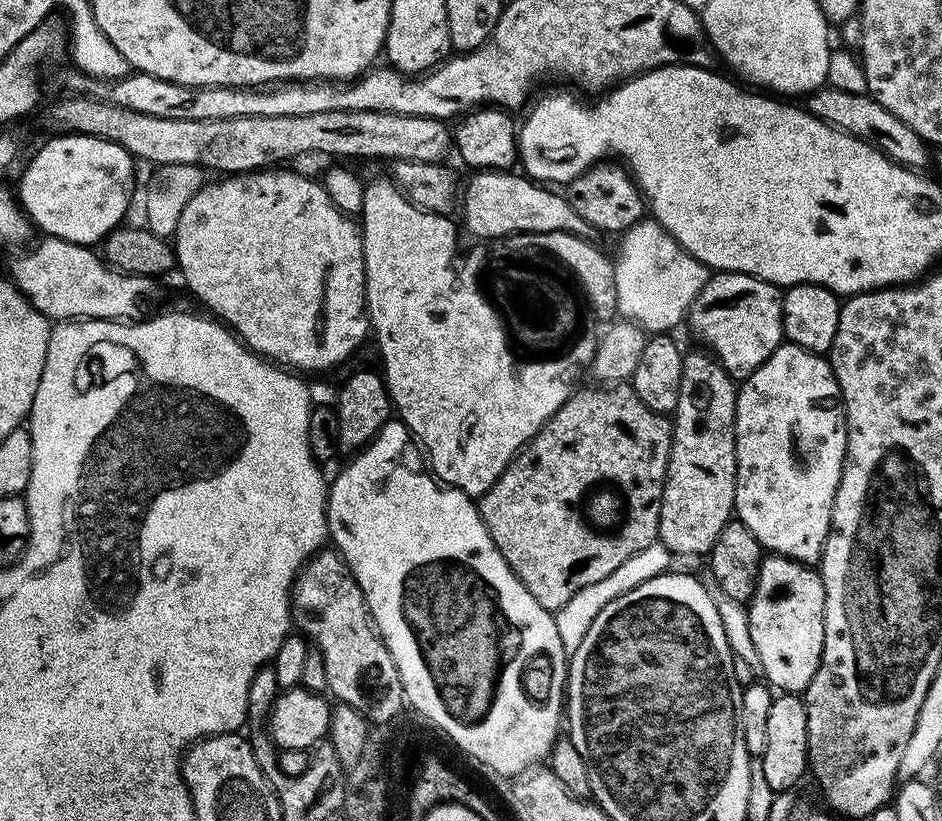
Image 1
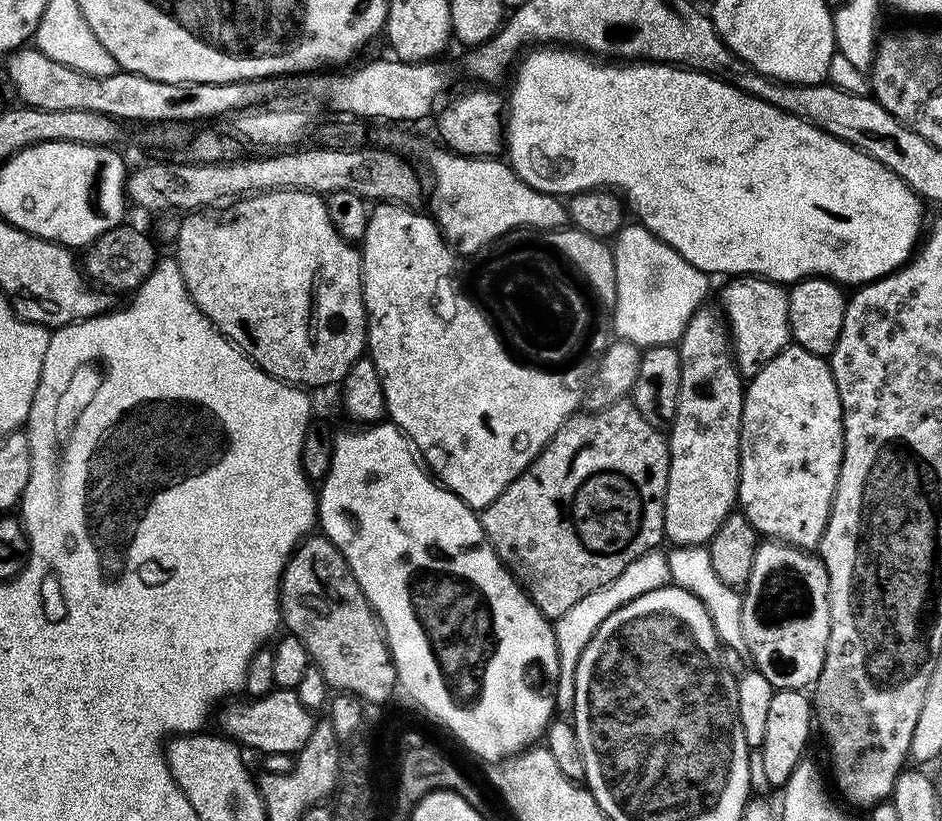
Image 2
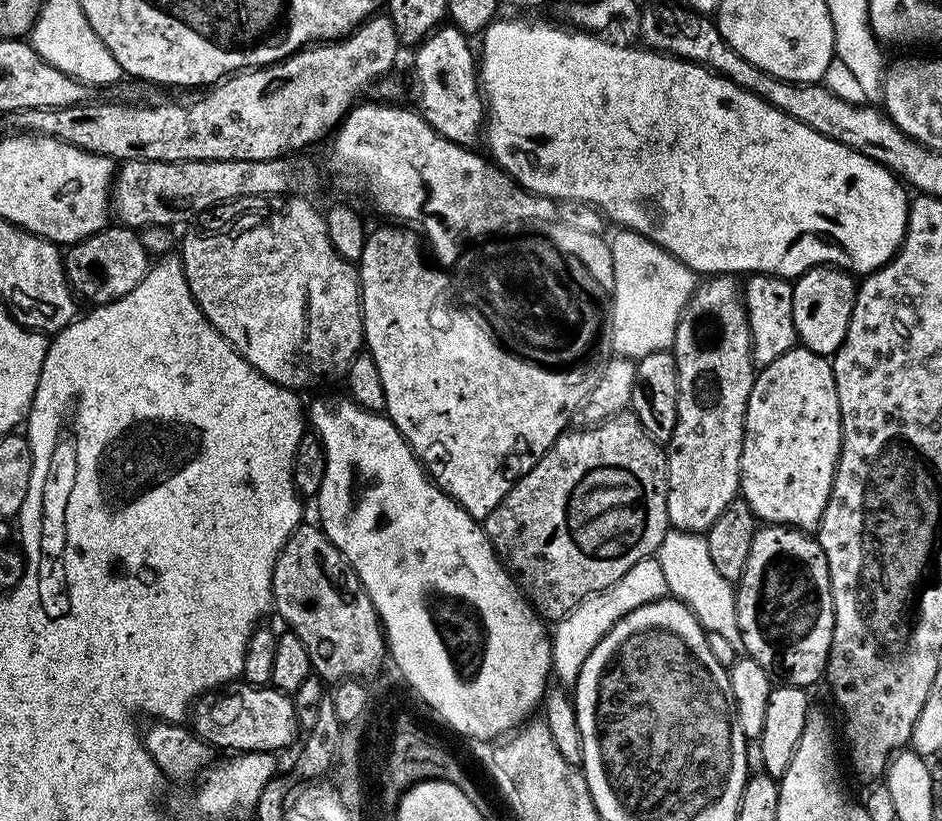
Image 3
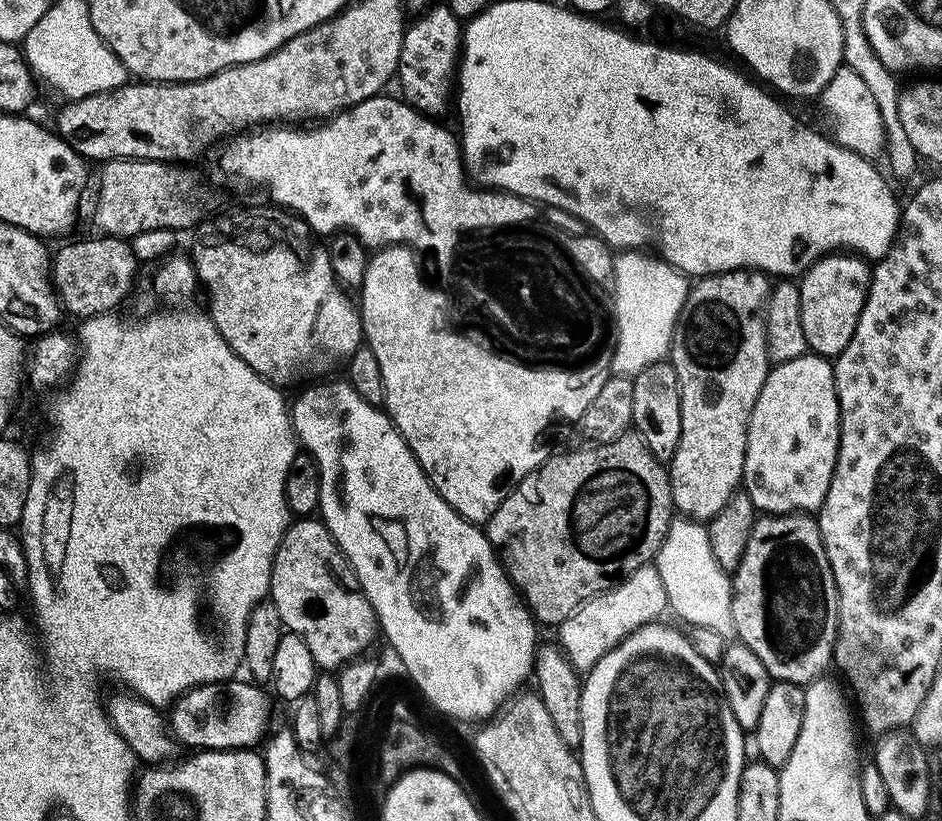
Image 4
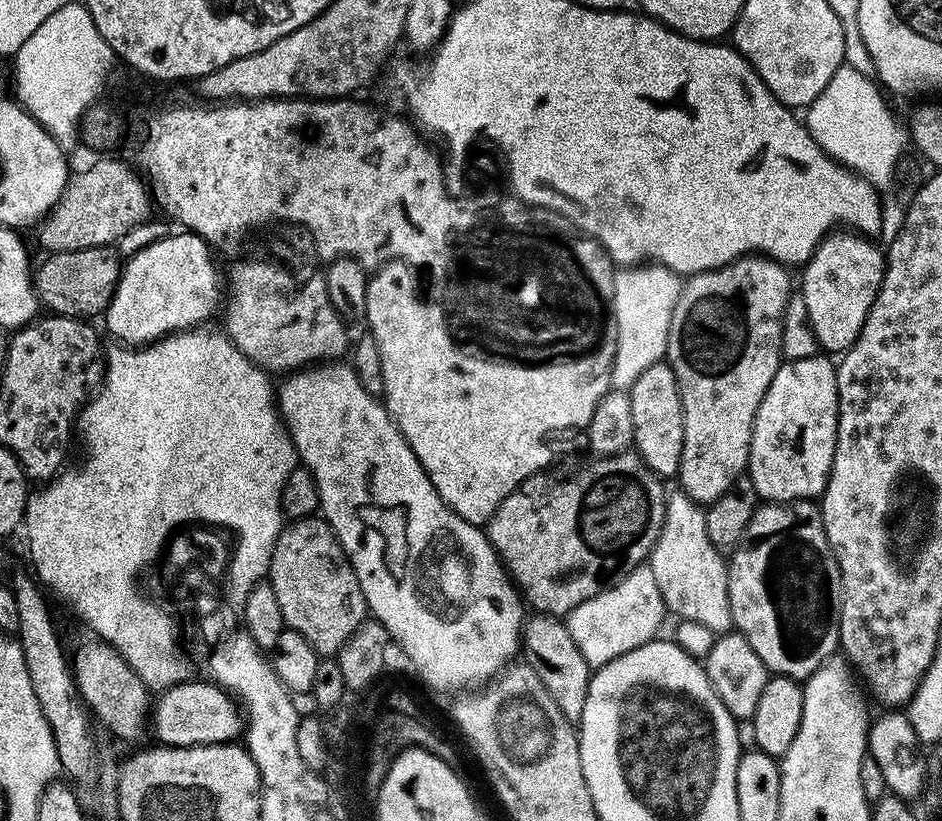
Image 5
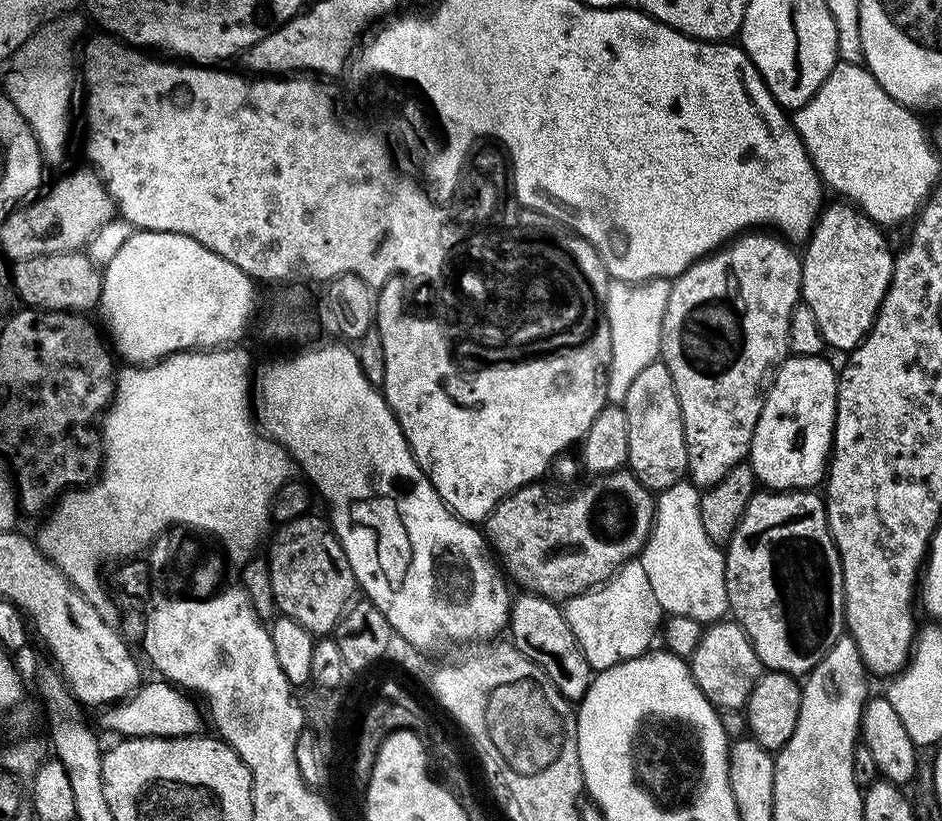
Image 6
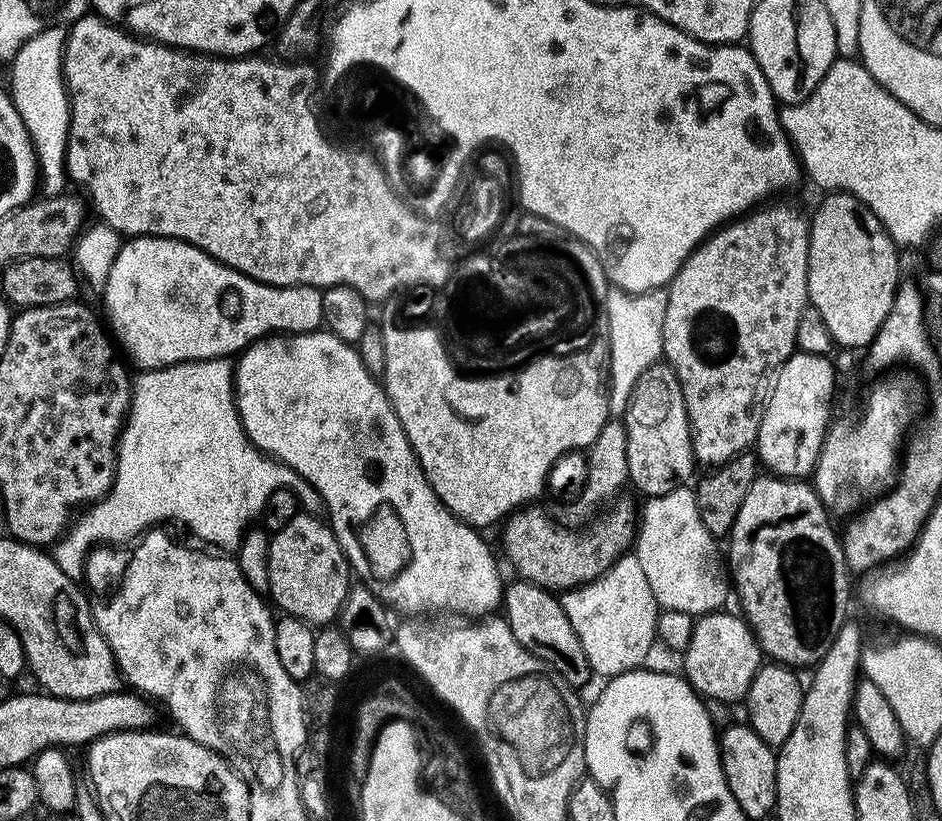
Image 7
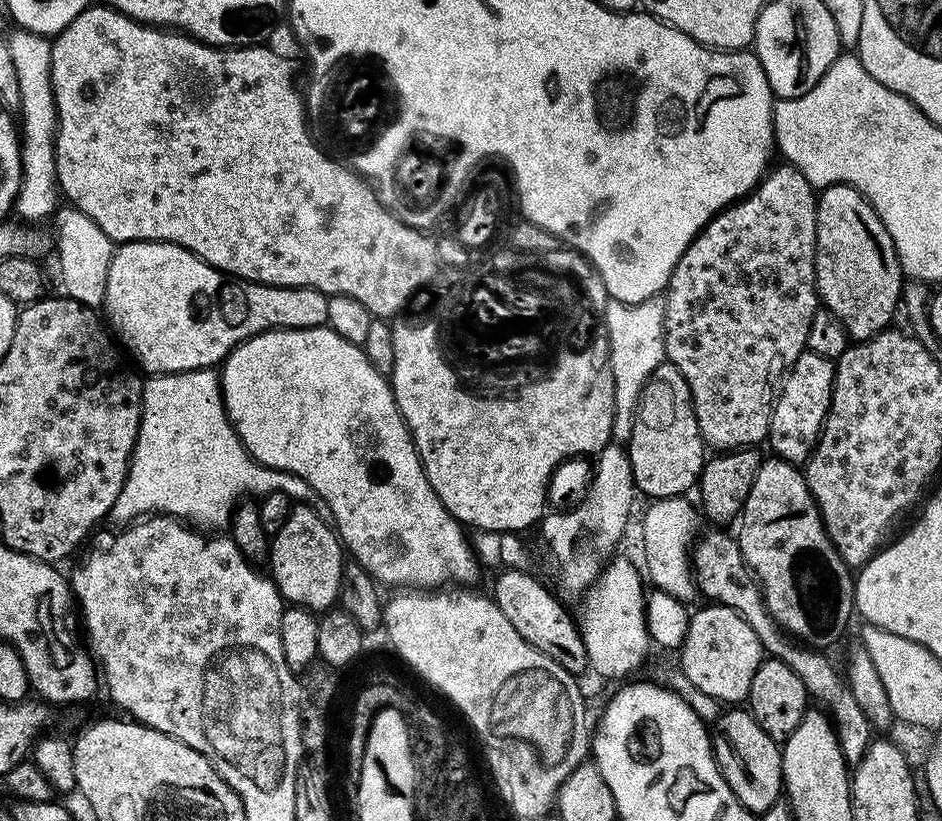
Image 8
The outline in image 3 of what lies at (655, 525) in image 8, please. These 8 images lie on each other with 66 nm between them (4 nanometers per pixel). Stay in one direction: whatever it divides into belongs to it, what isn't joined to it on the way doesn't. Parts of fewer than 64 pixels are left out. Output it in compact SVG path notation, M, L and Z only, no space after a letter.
M670 530L660 544L657 560L666 577L669 593L695 614L706 632L721 634L728 639L734 650L744 652L744 643L737 630L736 595L731 581L722 578L707 553L704 536L697 533Z

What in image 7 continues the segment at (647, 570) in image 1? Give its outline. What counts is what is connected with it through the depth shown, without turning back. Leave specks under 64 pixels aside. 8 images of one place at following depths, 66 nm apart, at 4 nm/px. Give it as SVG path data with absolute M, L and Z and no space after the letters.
M634 554L619 556L616 563L607 568L597 580L589 580L579 588L568 589L559 597L559 602L566 610L566 618L570 618L570 626L574 626L574 634L578 634L578 642L582 642L586 662L590 662L597 677L611 678L620 676L623 672L633 672L641 667L645 663L644 659L651 654L652 643L657 643L656 623L661 609L656 605L649 579L645 577L641 563Z

